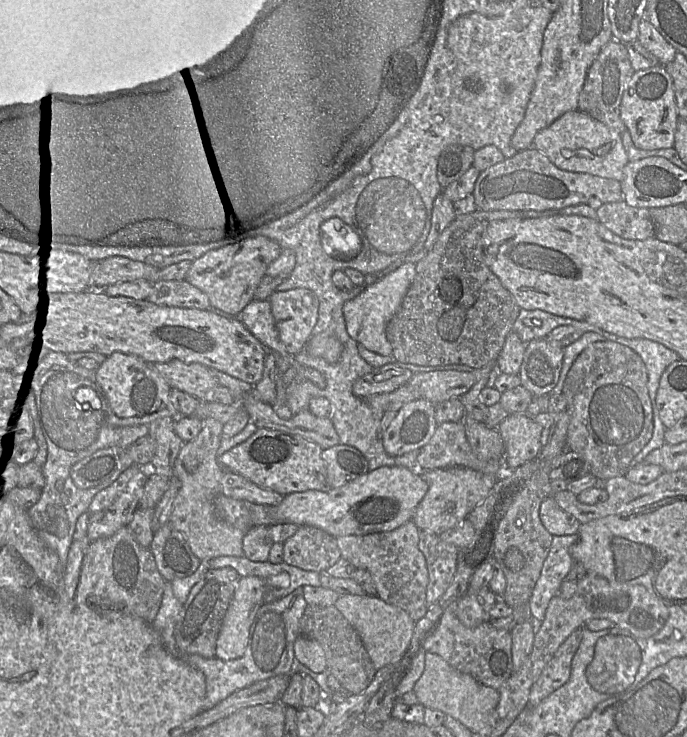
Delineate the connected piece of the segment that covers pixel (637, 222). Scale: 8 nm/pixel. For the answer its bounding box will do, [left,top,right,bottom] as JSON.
[596,200,654,240]

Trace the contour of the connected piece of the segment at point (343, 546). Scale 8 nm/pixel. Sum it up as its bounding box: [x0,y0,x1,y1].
[336,521,428,622]

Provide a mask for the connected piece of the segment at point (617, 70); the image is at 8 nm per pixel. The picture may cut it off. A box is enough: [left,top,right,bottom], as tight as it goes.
[578,39,634,134]

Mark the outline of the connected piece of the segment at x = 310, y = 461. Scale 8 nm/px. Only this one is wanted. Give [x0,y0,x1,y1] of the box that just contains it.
[218,428,328,496]

